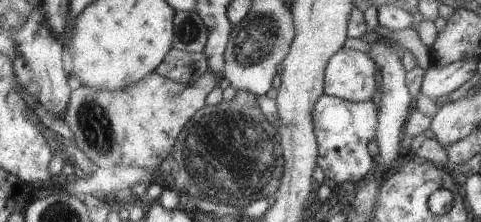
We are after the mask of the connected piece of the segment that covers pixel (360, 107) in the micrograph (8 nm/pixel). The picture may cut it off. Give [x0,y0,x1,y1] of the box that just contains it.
[311,93,377,184]

